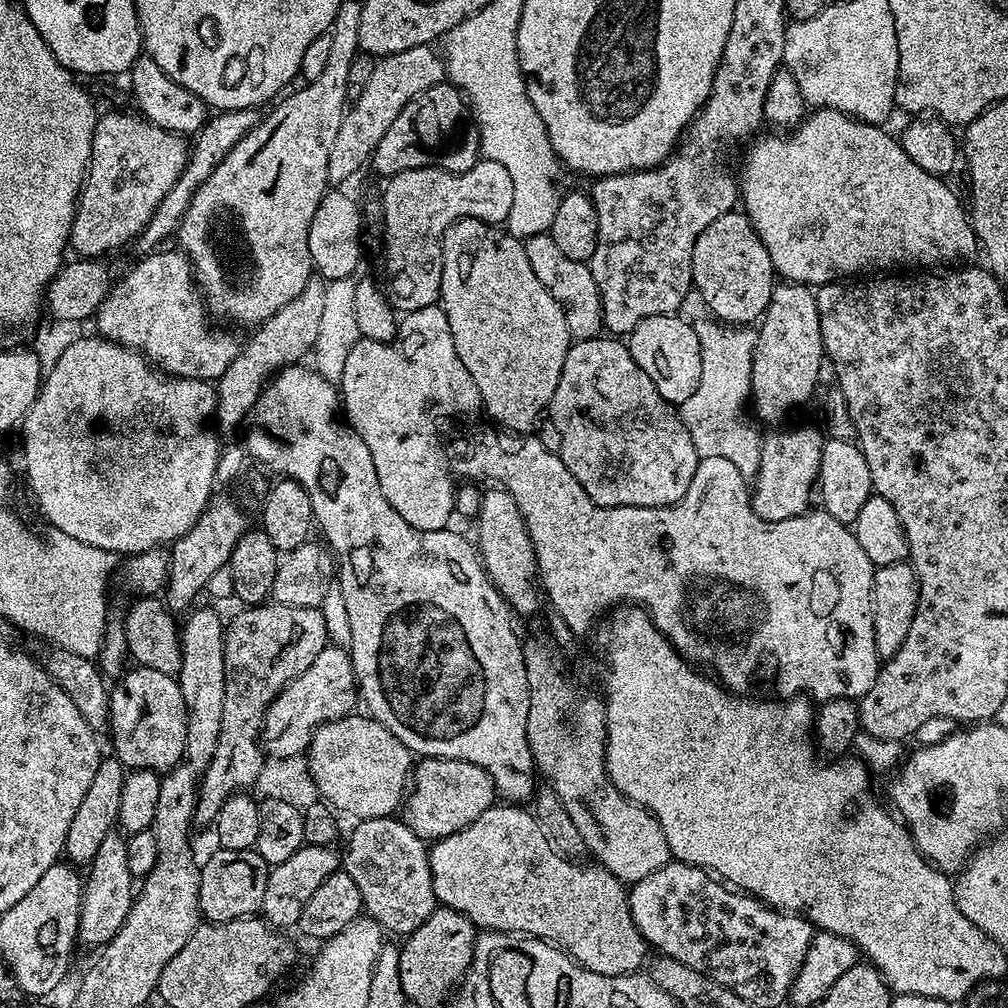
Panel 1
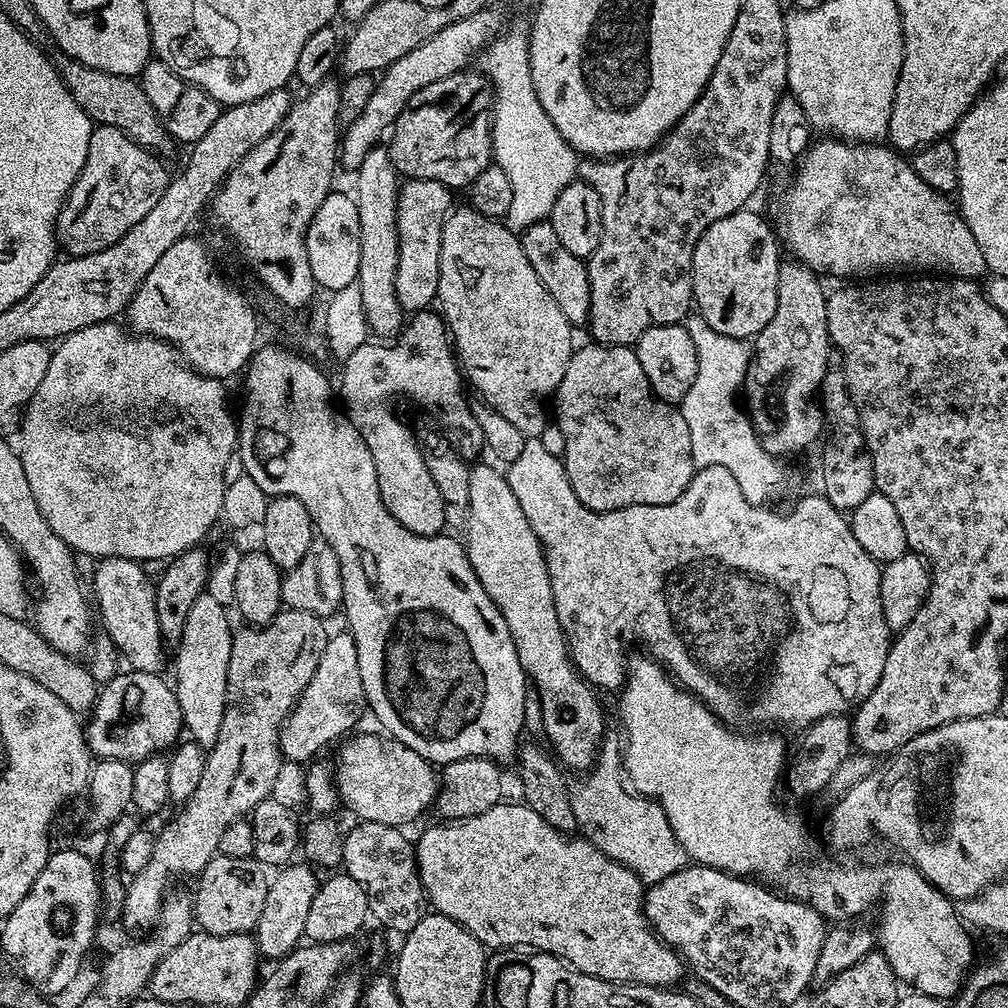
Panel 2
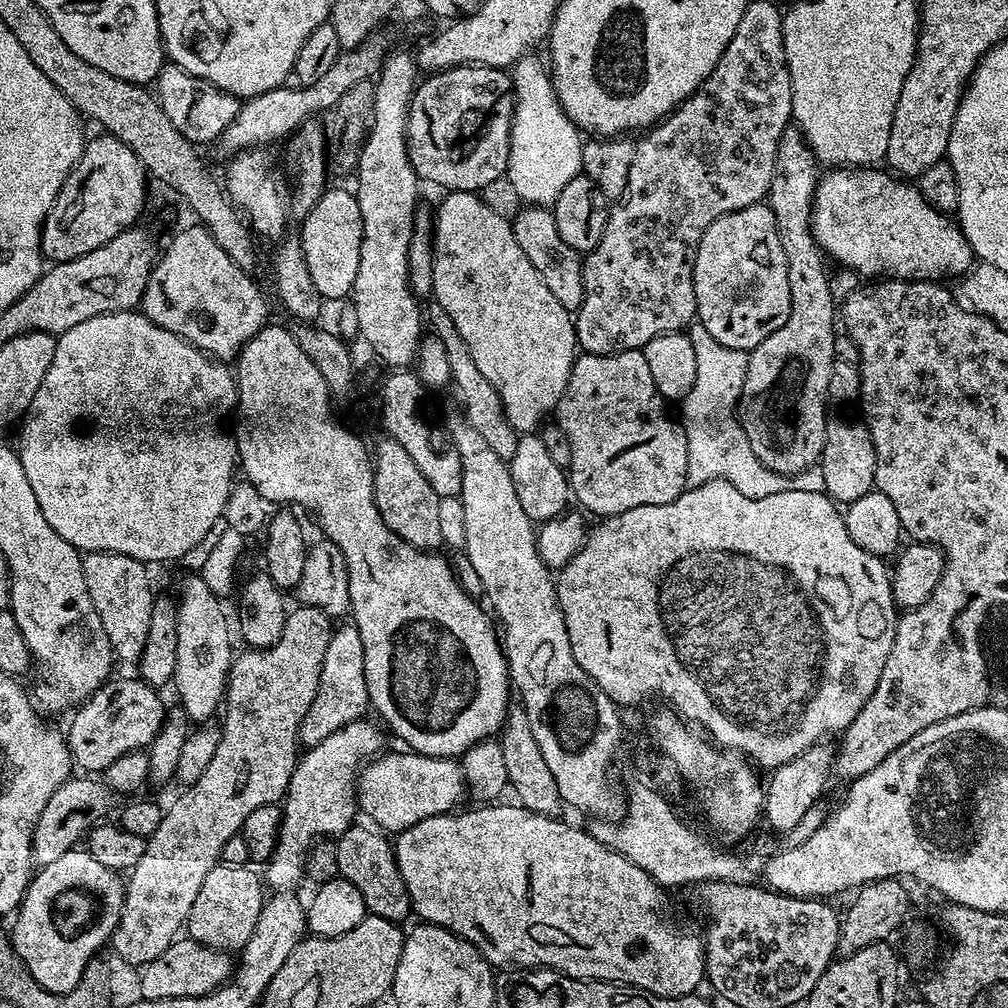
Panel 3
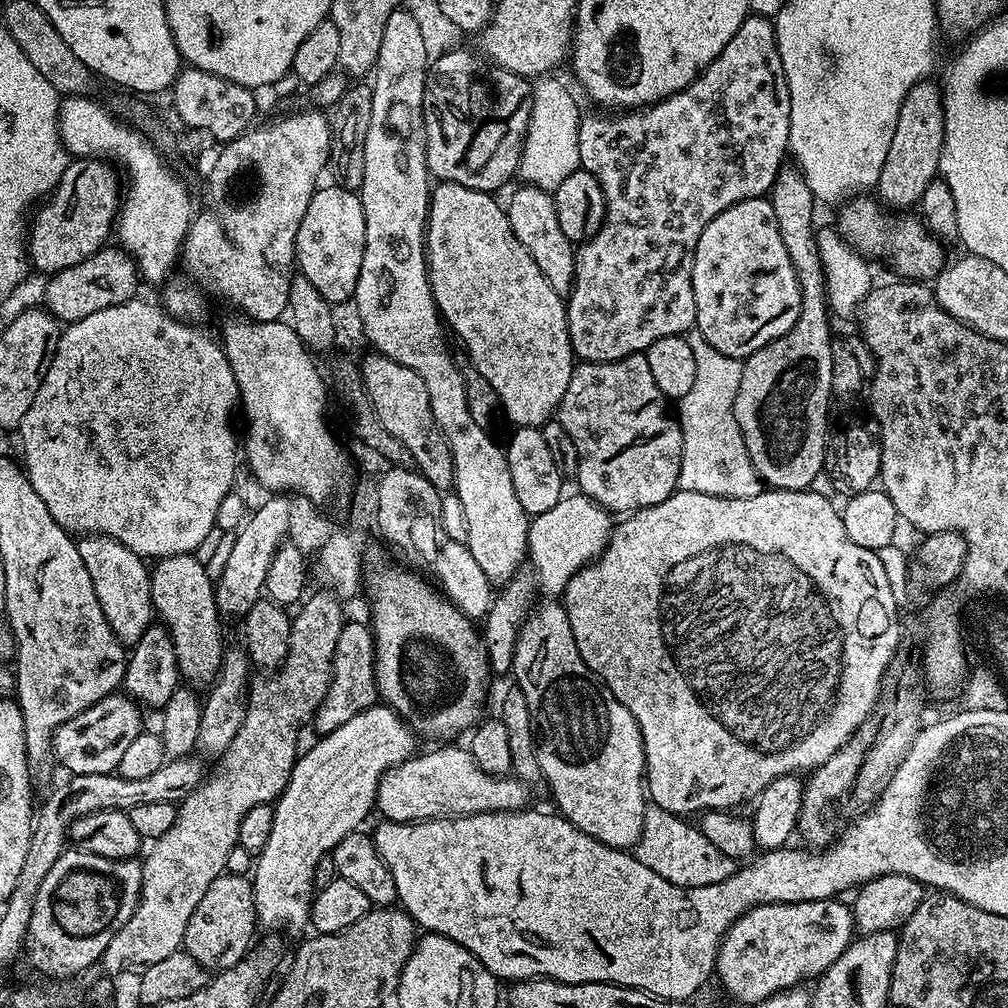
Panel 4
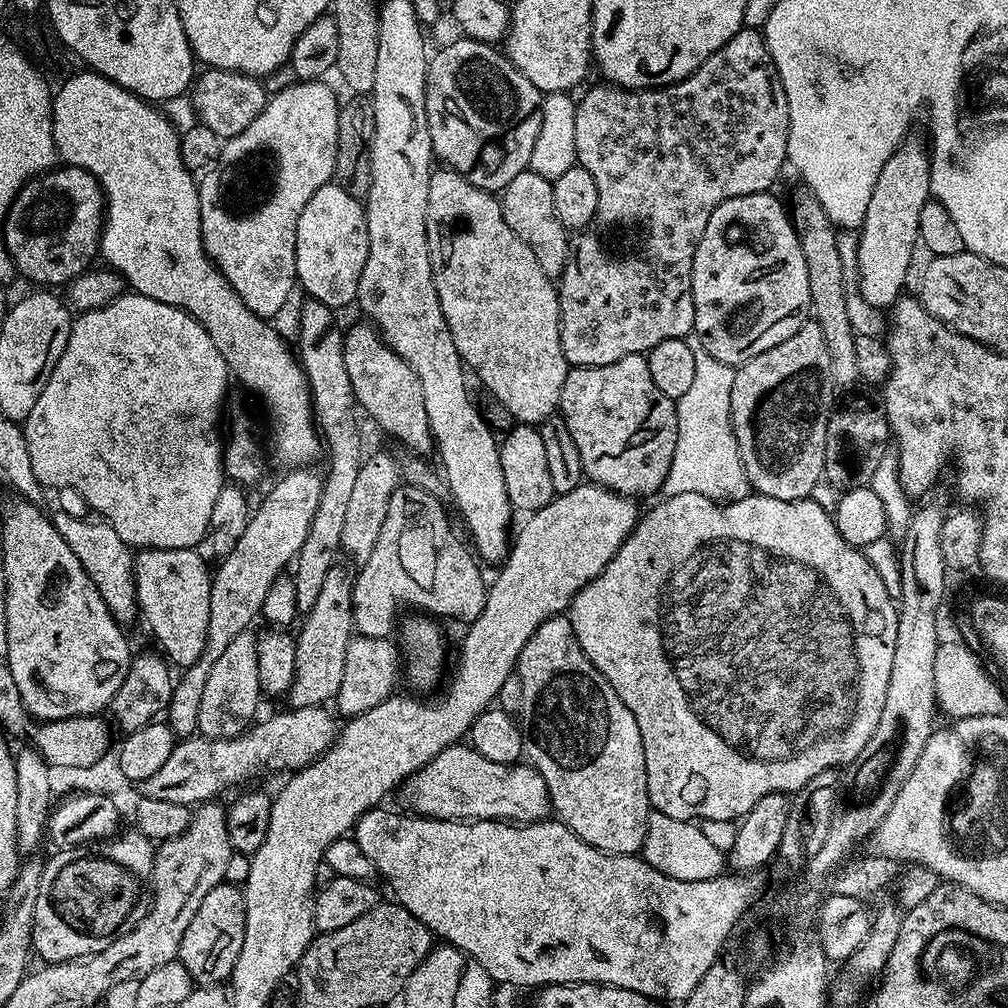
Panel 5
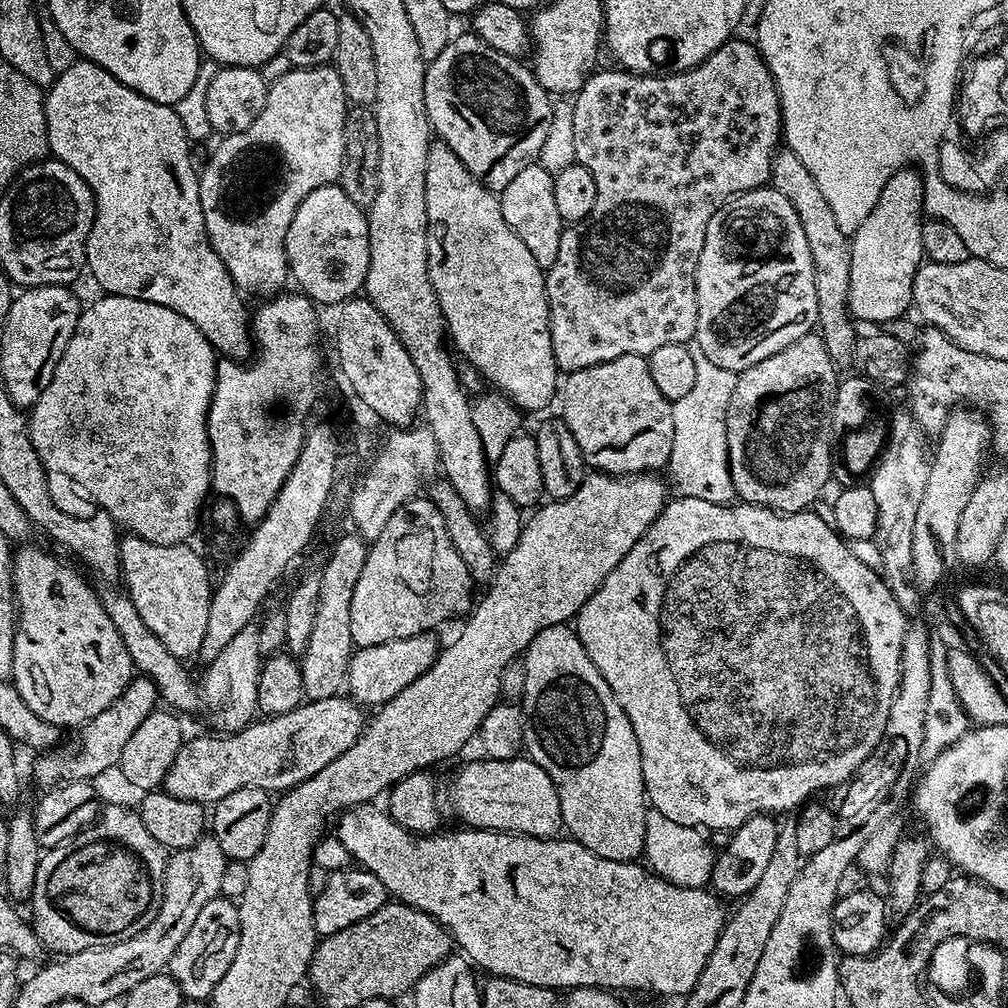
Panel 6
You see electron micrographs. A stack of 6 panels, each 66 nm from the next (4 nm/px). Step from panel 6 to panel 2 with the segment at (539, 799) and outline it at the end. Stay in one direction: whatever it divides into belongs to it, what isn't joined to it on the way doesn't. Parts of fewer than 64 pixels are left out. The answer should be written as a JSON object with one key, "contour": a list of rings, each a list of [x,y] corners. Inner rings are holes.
{"contour":[[[364,732],[356,735],[349,735],[339,745],[340,757],[334,760],[334,783],[339,803],[343,807],[345,804],[357,821],[382,822],[400,828],[433,807],[438,772],[422,754],[387,734],[375,736],[372,732]]]}

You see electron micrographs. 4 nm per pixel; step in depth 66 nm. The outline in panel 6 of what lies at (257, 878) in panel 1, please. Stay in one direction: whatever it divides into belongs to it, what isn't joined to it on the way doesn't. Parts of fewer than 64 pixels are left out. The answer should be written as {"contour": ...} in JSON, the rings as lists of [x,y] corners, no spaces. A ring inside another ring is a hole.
{"contour":[[[215,896],[194,918],[194,926],[182,938],[178,950],[170,958],[167,973],[178,982],[181,993],[192,1000],[207,1001],[212,992],[222,982],[226,970],[230,970],[230,962],[234,962],[234,954],[238,954],[240,945],[240,909],[237,901],[227,900],[224,896]]]}

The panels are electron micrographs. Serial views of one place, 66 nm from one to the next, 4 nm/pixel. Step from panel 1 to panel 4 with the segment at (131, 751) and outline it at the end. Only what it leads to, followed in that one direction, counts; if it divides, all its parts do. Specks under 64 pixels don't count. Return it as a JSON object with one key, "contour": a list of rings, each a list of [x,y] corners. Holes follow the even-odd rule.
{"contour":[[[113,694],[94,702],[82,714],[57,726],[52,738],[55,763],[60,763],[72,776],[115,773],[122,762],[122,753],[145,727],[140,712],[141,705],[127,694]]]}

